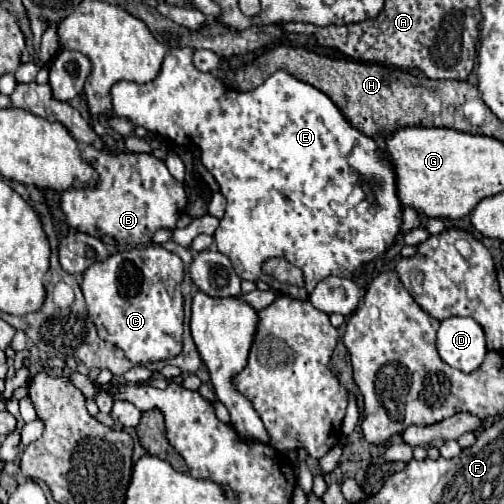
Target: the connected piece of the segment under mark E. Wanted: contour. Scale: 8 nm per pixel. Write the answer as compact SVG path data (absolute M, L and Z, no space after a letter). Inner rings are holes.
M174 47L168 51L168 55L164 57L164 63L162 63L162 69L158 73L158 77L150 83L144 83L144 85L138 85L138 83L130 83L130 81L118 81L112 85L110 89L110 95L112 95L112 115L114 117L120 117L120 119L128 119L134 127L146 127L148 131L152 133L160 133L160 135L166 135L170 139L176 139L178 137L178 143L184 145L186 139L190 139L192 143L196 143L200 147L202 164L214 175L214 179L218 181L220 185L220 191L222 195L226 197L228 205L226 205L226 213L214 233L214 241L216 241L216 249L220 253L224 253L236 273L242 277L242 279L248 279L248 281L266 281L274 291L282 293L282 295L290 295L294 299L308 299L308 295L312 293L314 285L330 275L338 275L338 277L352 277L352 271L358 269L362 263L368 263L372 261L374 257L382 255L386 249L392 247L394 243L394 237L398 235L400 231L400 225L402 225L402 205L398 201L398 195L396 195L396 177L394 177L394 169L388 161L388 157L382 153L380 149L380 141L372 139L372 137L366 137L364 133L360 133L358 129L354 129L344 117L342 113L336 109L336 105L330 101L330 97L326 97L322 91L314 89L312 85L308 83L302 83L298 79L294 79L292 75L288 75L286 71L276 71L274 75L270 75L260 87L252 91L232 91L226 87L222 87L222 83L212 77L210 73L202 73L194 67L192 63L192 55L194 55L194 49L186 49L186 47ZM274 257L284 257L286 261L290 261L292 265L296 265L302 273L304 273L304 287L294 287L294 285L284 285L280 281L276 281L274 277L266 275L264 273L264 263L268 259L274 259Z

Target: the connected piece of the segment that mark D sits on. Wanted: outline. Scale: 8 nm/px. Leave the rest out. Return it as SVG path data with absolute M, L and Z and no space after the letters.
M448 317L440 321L436 347L444 363L464 373L476 371L488 351L482 327L470 317Z

